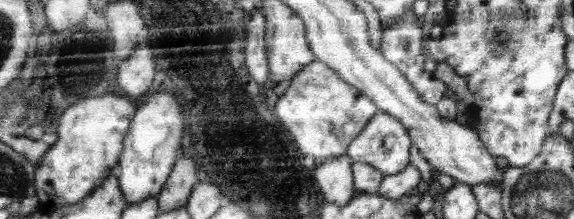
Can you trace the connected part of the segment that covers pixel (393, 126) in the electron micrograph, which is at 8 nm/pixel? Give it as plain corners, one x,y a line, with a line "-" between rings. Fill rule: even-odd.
381,110
369,122
368,126
352,140
347,154
352,162
364,162
381,171
384,175
396,175
410,166
409,150
411,150
412,139
401,121

